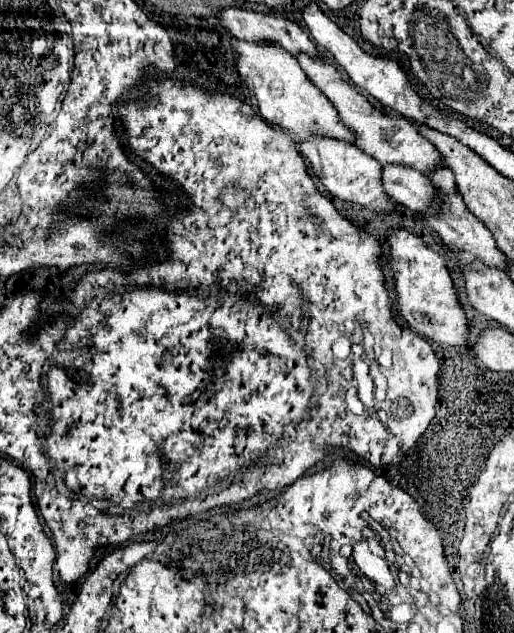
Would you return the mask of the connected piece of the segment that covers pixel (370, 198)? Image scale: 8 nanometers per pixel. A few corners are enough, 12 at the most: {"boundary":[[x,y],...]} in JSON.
{"boundary":[[310,136],[298,150],[332,196],[394,208],[380,162],[352,142]]}

